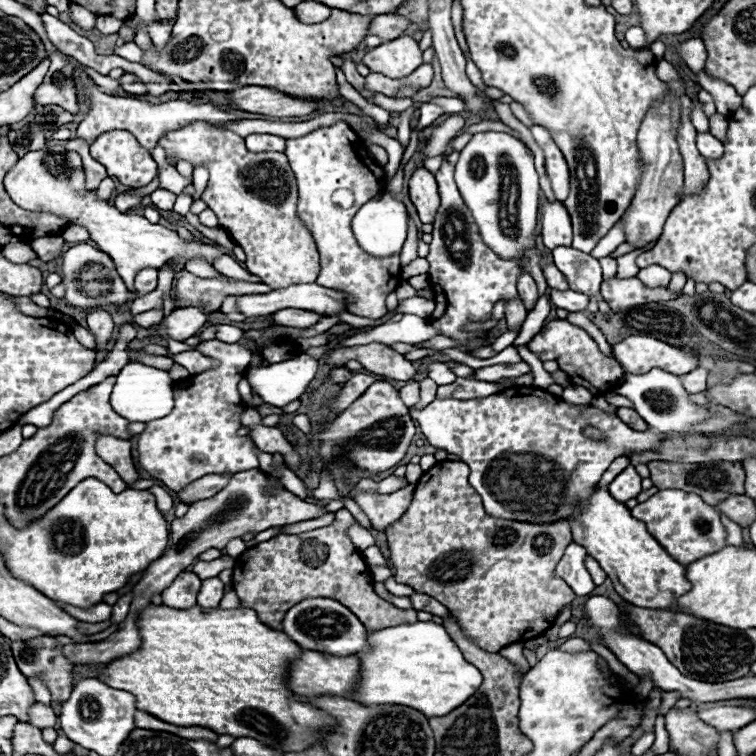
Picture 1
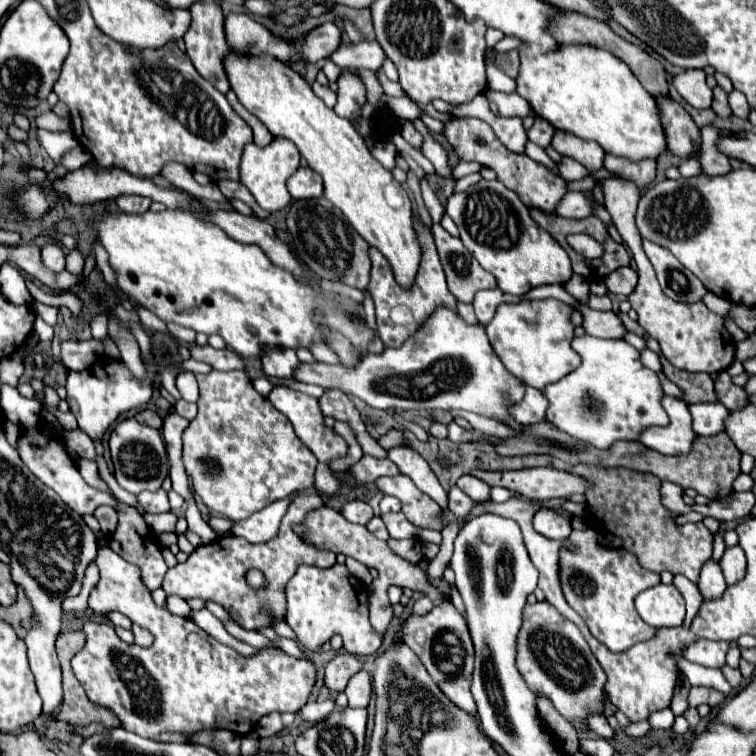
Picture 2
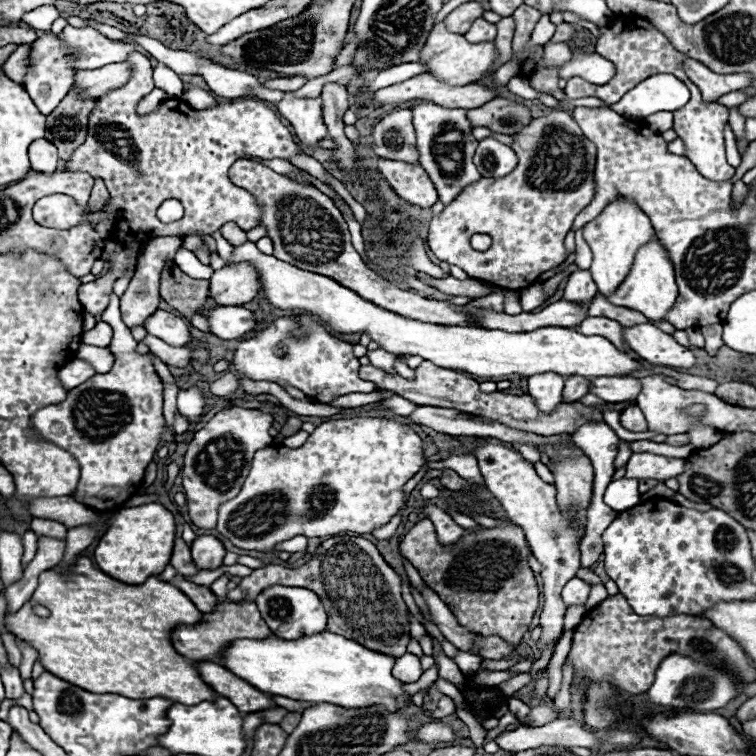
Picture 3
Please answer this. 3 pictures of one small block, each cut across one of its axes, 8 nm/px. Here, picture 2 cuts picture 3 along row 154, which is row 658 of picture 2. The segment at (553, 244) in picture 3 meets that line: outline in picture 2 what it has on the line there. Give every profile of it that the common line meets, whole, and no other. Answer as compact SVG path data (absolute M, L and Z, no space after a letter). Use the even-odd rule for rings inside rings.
M536 602L524 608L524 624L518 634L518 672L534 696L548 698L554 708L574 726L588 728L588 716L604 712L606 676L580 630L566 620L552 604Z

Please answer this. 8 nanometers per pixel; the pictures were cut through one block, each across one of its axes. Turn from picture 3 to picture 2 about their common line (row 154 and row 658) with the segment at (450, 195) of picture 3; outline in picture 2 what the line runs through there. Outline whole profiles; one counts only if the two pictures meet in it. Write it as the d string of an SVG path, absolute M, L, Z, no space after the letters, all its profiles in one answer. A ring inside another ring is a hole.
M444 598L444 604L438 604L424 616L410 616L404 626L404 642L416 652L432 680L440 686L440 690L460 708L464 708L468 714L476 714L476 704L470 692L472 682L472 666L474 666L474 648L472 640L466 628L464 616L454 608L454 604ZM454 634L454 636L452 636ZM456 638L456 640L454 640ZM454 640L454 642L450 642Z

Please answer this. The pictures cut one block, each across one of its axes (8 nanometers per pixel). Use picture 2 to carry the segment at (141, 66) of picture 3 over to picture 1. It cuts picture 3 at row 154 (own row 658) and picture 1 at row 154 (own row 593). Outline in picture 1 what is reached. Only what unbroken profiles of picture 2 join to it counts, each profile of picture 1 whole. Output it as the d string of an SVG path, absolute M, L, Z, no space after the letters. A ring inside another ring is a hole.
M112 130L98 136L90 154L128 188L142 188L156 178L156 162L126 130Z

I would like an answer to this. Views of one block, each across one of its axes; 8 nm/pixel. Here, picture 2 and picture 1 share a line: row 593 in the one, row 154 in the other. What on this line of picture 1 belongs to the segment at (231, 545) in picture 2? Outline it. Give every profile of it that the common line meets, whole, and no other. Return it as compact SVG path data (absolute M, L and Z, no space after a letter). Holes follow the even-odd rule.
M192 122L184 128L166 132L158 144L166 150L166 158L180 162L186 160L192 166L206 166L209 172L208 186L202 194L202 200L210 206L210 210L218 216L222 228L234 238L238 246L246 252L246 268L260 276L264 284L270 288L286 288L292 284L302 282L316 282L320 264L318 264L318 250L316 244L306 232L306 226L296 216L296 202L298 202L298 190L294 176L290 172L290 166L286 162L286 154L282 152L248 152L244 146L244 138L240 140L238 134L230 130L220 130L214 126L208 126L206 122Z

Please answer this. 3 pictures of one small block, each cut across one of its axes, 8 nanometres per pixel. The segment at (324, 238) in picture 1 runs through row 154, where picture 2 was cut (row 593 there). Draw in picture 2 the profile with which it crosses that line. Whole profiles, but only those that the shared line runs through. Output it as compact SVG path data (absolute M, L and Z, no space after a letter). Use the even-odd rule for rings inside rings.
M334 564L332 568L326 568L326 570L316 568L316 566L300 566L286 586L286 596L288 596L286 622L296 632L300 646L314 652L324 642L328 642L334 634L340 634L345 644L345 650L354 656L368 656L380 648L384 634L378 634L370 626L370 620L368 620L368 586L362 584L360 580L356 580L344 564Z

